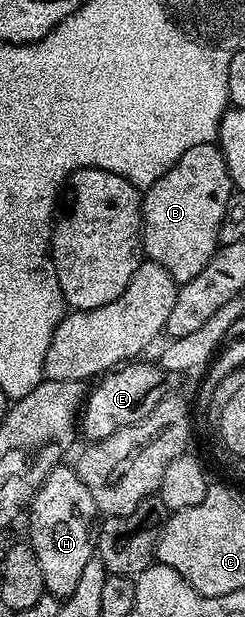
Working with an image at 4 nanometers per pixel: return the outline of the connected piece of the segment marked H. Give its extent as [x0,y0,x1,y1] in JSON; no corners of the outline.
[26,466,98,598]

